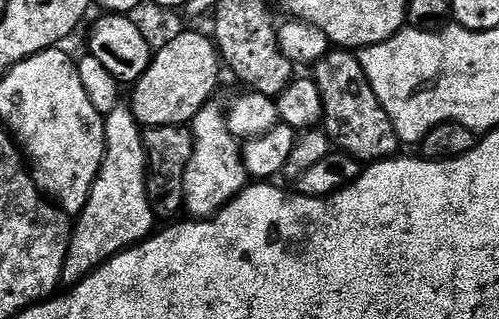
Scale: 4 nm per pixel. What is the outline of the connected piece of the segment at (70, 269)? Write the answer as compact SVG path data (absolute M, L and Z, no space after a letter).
M127 105L113 108L104 118L103 128L105 129L103 164L99 167L85 209L74 220L71 241L67 245L67 256L63 266L63 283L67 285L80 283L85 276L90 275L95 268L118 255L120 251L126 251L127 248L142 243L157 227L157 216L151 211L151 203L147 199L147 149L144 128L139 126L130 106Z

